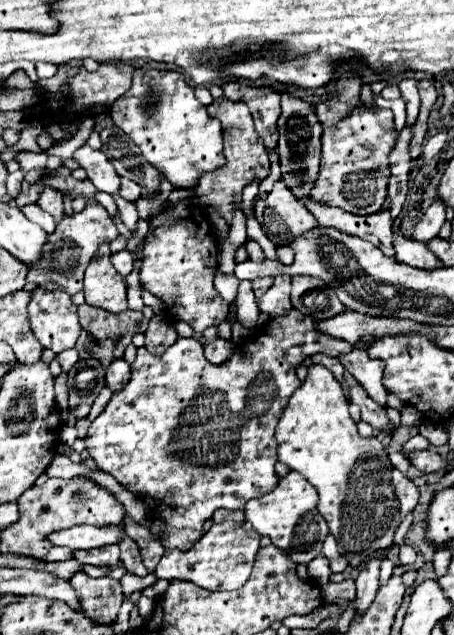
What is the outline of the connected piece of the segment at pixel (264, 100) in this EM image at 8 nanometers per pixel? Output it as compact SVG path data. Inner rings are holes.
M236 80L222 84L222 90L228 100L244 100L248 104L258 136L268 150L274 150L278 140L276 120L280 116L280 94L272 88L252 88Z

